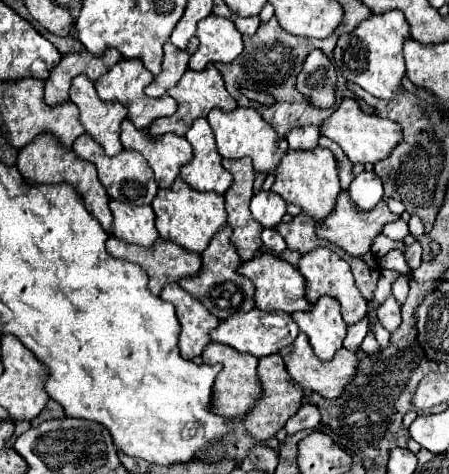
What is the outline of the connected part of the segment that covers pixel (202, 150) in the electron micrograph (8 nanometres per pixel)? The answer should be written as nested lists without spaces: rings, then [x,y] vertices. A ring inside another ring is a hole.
[[[207,119],[193,121],[185,139],[193,145],[195,157],[181,169],[181,179],[195,191],[213,191],[225,195],[225,191],[231,187],[231,175],[221,165],[215,135]]]

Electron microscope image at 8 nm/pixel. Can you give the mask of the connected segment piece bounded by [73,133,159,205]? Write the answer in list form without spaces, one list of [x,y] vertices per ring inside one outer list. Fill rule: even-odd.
[[[83,133],[77,143],[73,143],[73,151],[79,159],[83,161],[89,161],[97,167],[97,173],[99,173],[99,181],[101,185],[105,187],[107,195],[115,201],[121,201],[121,203],[129,203],[129,205],[151,205],[151,201],[155,199],[159,187],[153,179],[153,171],[151,167],[147,165],[147,161],[135,153],[135,151],[123,151],[121,155],[115,155],[115,157],[107,157],[103,147],[99,147],[93,137],[89,133]]]

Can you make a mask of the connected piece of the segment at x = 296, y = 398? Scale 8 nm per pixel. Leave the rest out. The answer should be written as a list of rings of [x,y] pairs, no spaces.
[[[267,355],[265,359],[259,359],[257,371],[259,371],[259,379],[263,385],[263,397],[243,417],[243,425],[255,439],[267,441],[267,439],[275,437],[277,431],[281,431],[285,427],[287,419],[293,417],[297,413],[297,409],[303,405],[303,389],[291,379],[291,375],[287,375],[287,369],[285,369],[281,355]]]

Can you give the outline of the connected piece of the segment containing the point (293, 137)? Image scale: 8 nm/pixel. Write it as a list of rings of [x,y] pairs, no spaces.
[[[299,127],[299,129],[293,129],[289,131],[287,135],[287,143],[289,143],[289,149],[293,151],[311,151],[317,147],[317,141],[319,141],[319,129],[317,127]]]

